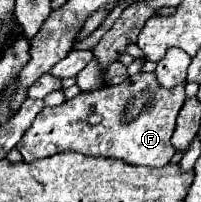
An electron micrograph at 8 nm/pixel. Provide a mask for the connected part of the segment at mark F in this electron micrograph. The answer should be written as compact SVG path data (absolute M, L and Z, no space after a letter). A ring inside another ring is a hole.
M137 73L131 77L131 81L125 81L121 85L107 85L105 89L89 93L83 91L75 99L65 101L59 107L43 107L43 111L31 123L29 131L23 133L21 141L17 143L17 149L23 155L25 163L45 159L61 151L77 151L93 157L123 159L129 165L163 167L171 161L175 153L175 147L171 145L171 135L175 131L175 119L179 115L179 107L183 107L183 101L185 101L185 85L163 89L157 83L155 73ZM141 91L151 91L157 97L153 105L147 105L137 119L125 123L123 121L125 103ZM89 113L99 113L103 121L91 127L89 123L85 123L85 117Z

